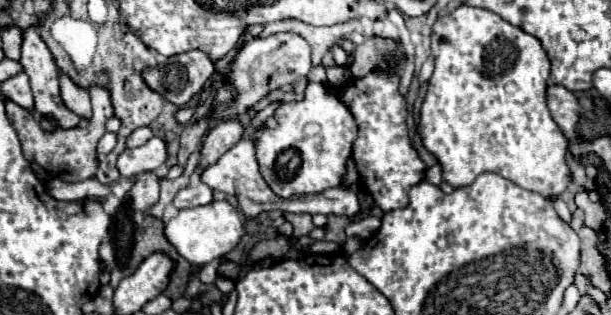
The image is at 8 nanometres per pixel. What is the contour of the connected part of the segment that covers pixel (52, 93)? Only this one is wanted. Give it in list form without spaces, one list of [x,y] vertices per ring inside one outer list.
[[[29,27],[23,35],[23,45],[21,45],[21,61],[23,71],[27,73],[29,81],[31,81],[31,91],[33,91],[33,111],[41,117],[45,117],[47,121],[55,123],[57,129],[73,129],[79,123],[79,117],[65,107],[61,93],[59,93],[59,69],[55,65],[55,59],[51,55],[51,51],[47,49],[47,45],[43,43],[43,39],[39,37],[35,27]]]

